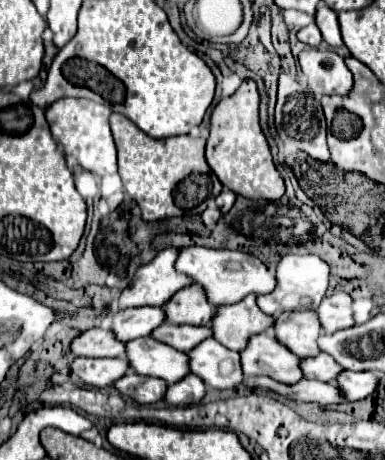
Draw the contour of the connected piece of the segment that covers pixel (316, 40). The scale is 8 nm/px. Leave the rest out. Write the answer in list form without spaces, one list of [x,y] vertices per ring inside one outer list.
[[[312,22],[312,24],[308,24],[306,28],[302,28],[300,32],[298,32],[298,38],[302,40],[302,42],[306,42],[306,44],[312,44],[312,46],[318,46],[320,42],[322,42],[322,34],[320,34],[320,30],[318,30],[318,26]]]

